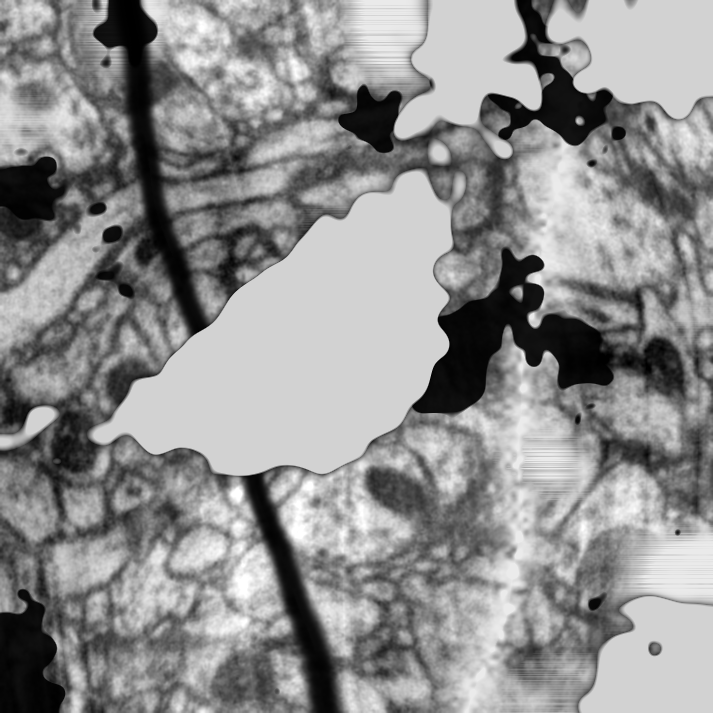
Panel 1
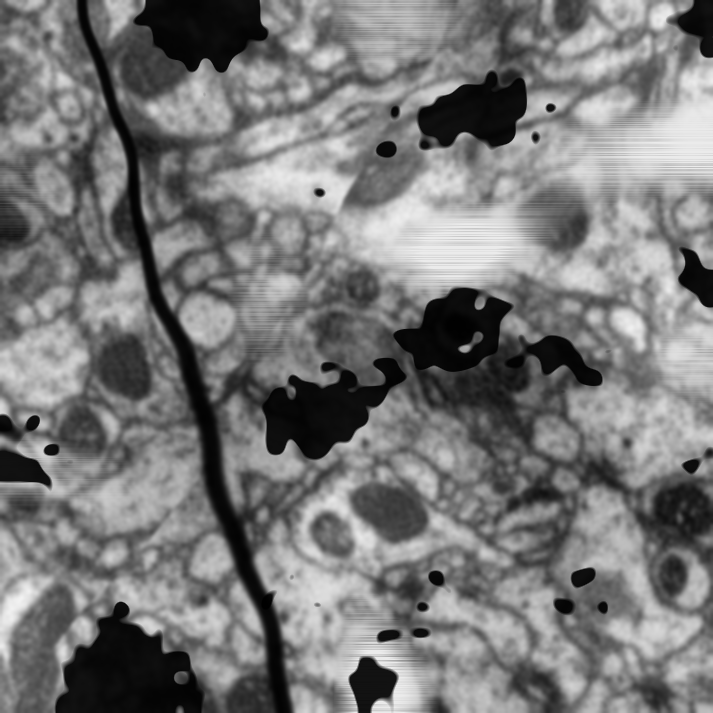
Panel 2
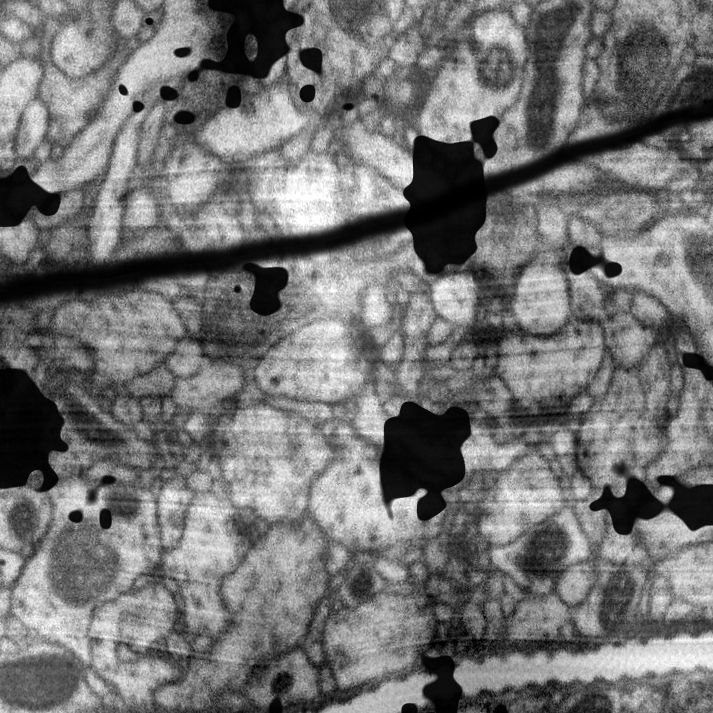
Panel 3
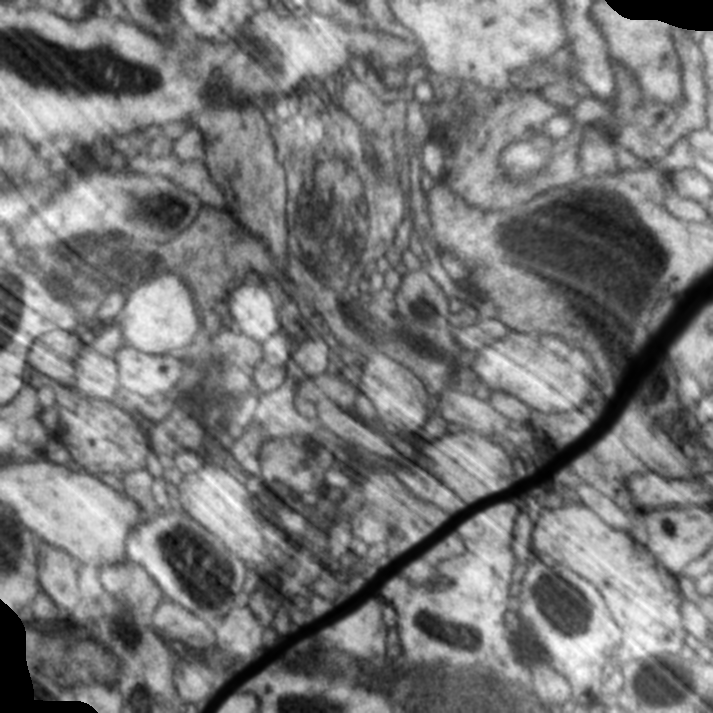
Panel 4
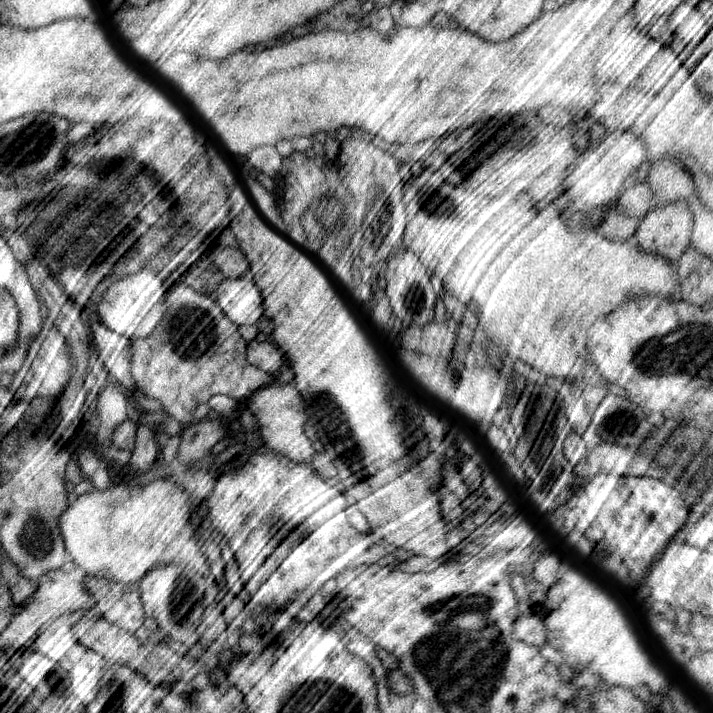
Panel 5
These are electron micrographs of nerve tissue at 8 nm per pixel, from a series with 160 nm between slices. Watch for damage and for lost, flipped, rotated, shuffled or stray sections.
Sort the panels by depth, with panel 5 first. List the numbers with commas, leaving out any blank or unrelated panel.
5, 4, 3, 1, 2

